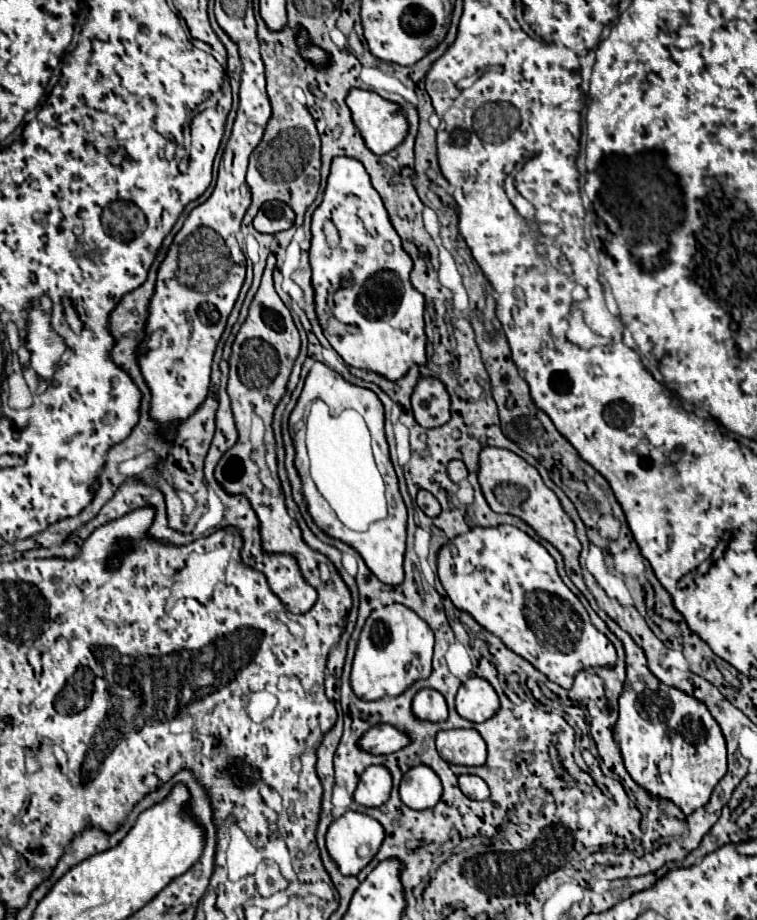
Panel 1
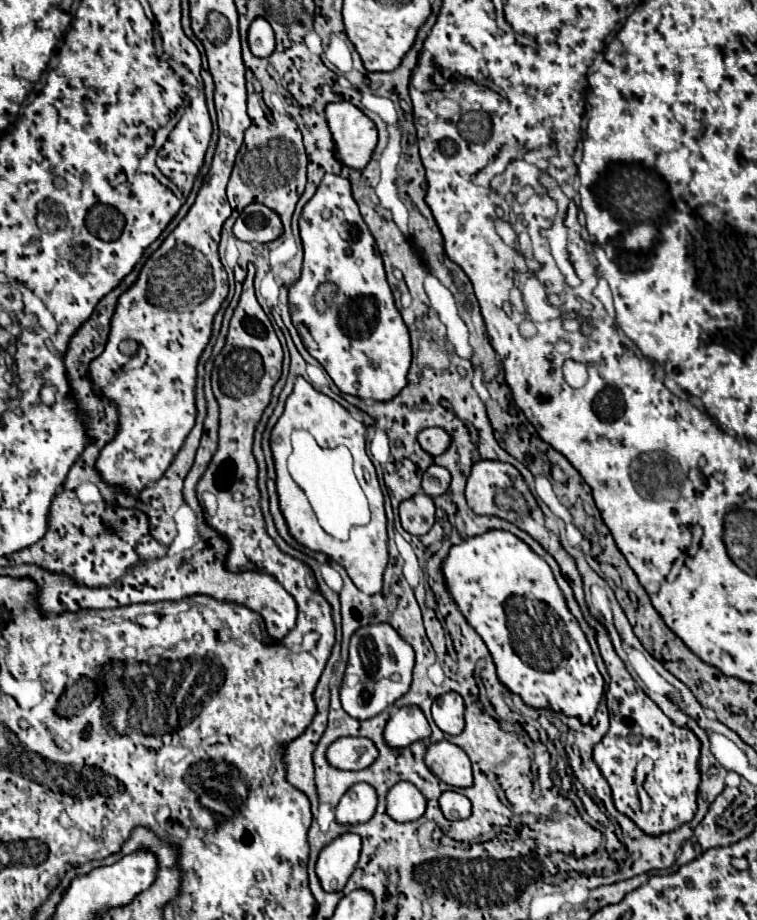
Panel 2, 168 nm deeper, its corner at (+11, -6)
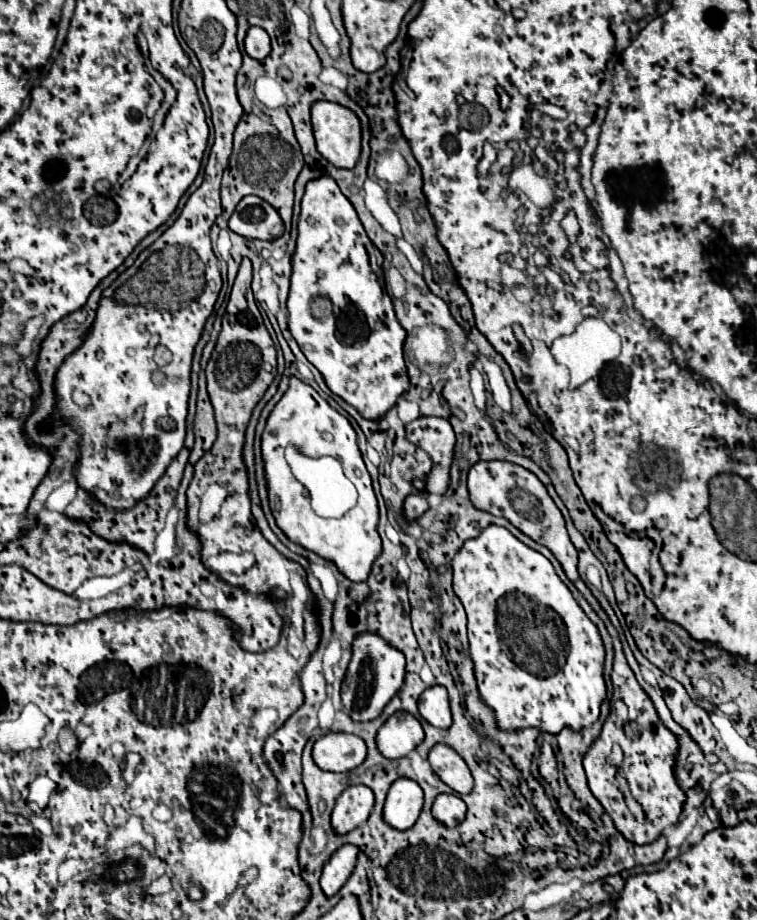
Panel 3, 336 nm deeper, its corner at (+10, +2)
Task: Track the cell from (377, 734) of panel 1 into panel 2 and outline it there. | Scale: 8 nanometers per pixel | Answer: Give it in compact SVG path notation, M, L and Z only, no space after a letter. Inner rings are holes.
M338 738L328 746L326 758L338 770L364 770L378 758L378 750L368 738Z

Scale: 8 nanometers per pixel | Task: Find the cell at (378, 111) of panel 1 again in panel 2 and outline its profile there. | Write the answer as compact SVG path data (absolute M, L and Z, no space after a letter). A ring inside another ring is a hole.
M346 100L328 104L324 114L336 146L336 160L348 168L362 170L378 142L374 122Z

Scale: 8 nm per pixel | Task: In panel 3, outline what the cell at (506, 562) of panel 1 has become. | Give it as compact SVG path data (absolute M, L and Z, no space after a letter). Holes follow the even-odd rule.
M491 524L477 538L465 540L455 554L453 590L467 612L479 694L493 708L501 730L537 726L545 732L559 734L563 726L581 730L599 718L599 706L605 698L605 648L601 636L543 554L517 540L507 528Z

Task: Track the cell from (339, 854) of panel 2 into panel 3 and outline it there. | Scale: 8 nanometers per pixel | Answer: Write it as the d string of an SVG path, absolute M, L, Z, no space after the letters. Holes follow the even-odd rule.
M343 844L323 866L321 874L321 888L327 896L333 896L341 890L341 886L347 882L349 874L353 872L355 860L357 860L359 848L353 844Z

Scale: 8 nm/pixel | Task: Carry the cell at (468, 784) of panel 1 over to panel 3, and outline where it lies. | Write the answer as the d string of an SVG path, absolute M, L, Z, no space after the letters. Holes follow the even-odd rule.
M439 794L433 804L433 816L443 822L445 826L455 826L457 822L465 820L467 806L457 794Z

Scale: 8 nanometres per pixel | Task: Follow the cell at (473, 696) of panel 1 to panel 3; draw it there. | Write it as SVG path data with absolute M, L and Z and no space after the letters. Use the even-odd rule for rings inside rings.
M445 686L427 688L419 698L419 712L429 724L437 728L449 728L453 718L451 718L447 688Z

